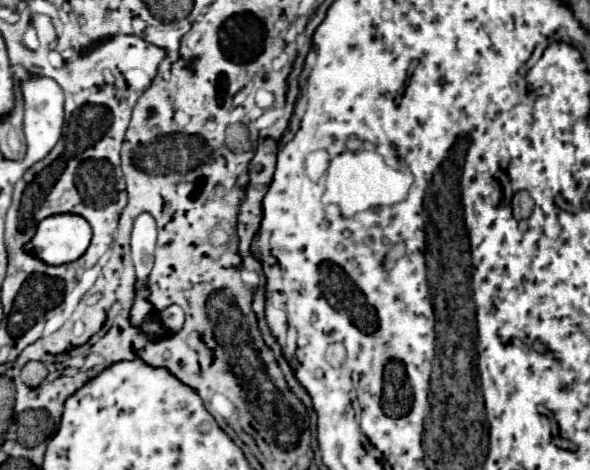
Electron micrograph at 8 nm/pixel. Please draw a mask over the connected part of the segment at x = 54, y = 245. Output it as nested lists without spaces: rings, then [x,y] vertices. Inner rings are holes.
[[[59,214],[39,222],[35,236],[25,244],[25,252],[49,266],[61,266],[81,258],[89,242],[91,226],[85,218]]]

